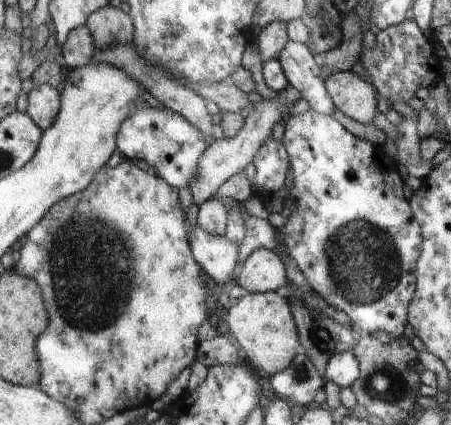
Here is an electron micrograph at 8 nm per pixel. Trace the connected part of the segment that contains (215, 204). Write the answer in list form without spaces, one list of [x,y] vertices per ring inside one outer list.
[[[231,196],[211,198],[198,209],[197,223],[208,234],[226,236],[227,212],[239,208],[239,202]]]

